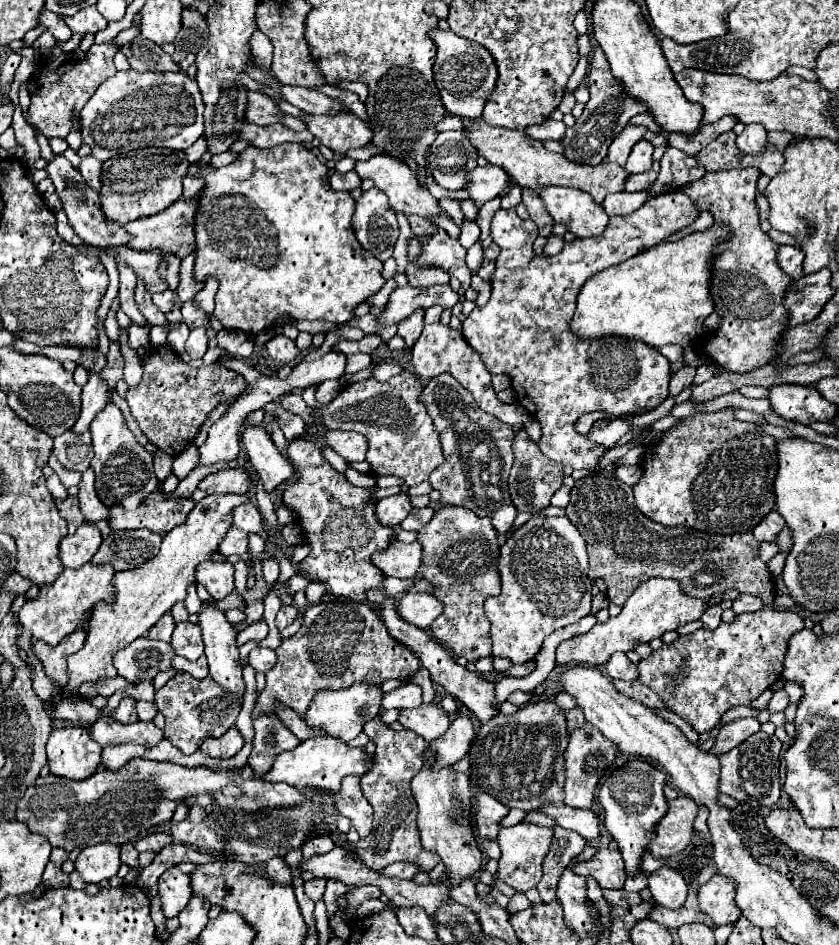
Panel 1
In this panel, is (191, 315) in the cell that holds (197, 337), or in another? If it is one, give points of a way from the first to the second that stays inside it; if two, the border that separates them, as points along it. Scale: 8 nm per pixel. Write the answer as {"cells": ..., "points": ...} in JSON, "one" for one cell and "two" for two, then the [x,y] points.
{"cells":"two","points":[[191,330],[203,327],[206,330],[207,340]]}

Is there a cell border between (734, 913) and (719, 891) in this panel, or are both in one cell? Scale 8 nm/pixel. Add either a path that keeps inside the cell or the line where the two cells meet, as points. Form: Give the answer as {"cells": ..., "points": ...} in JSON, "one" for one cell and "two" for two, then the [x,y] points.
{"cells":"one","points":[[723,905]]}

